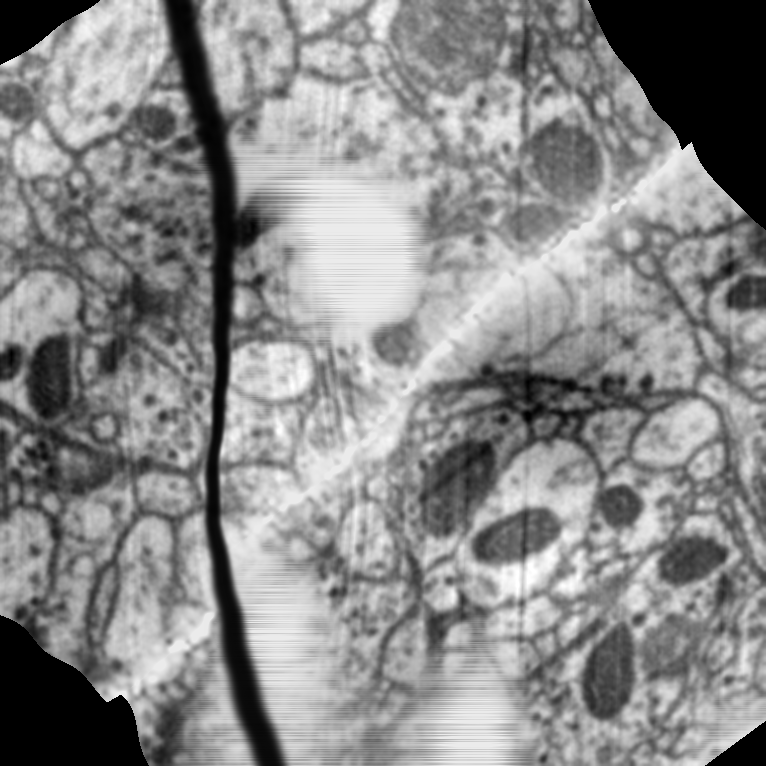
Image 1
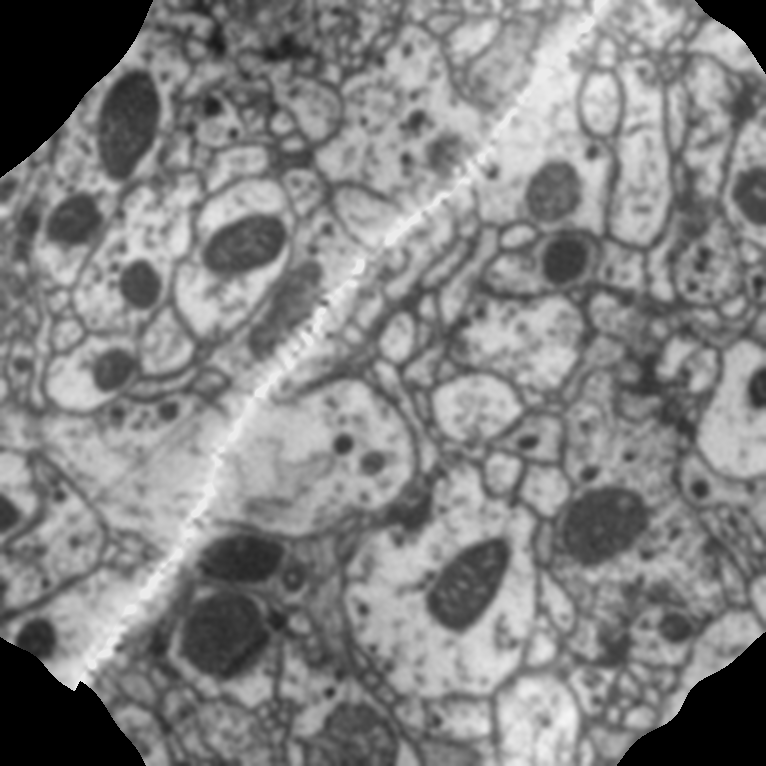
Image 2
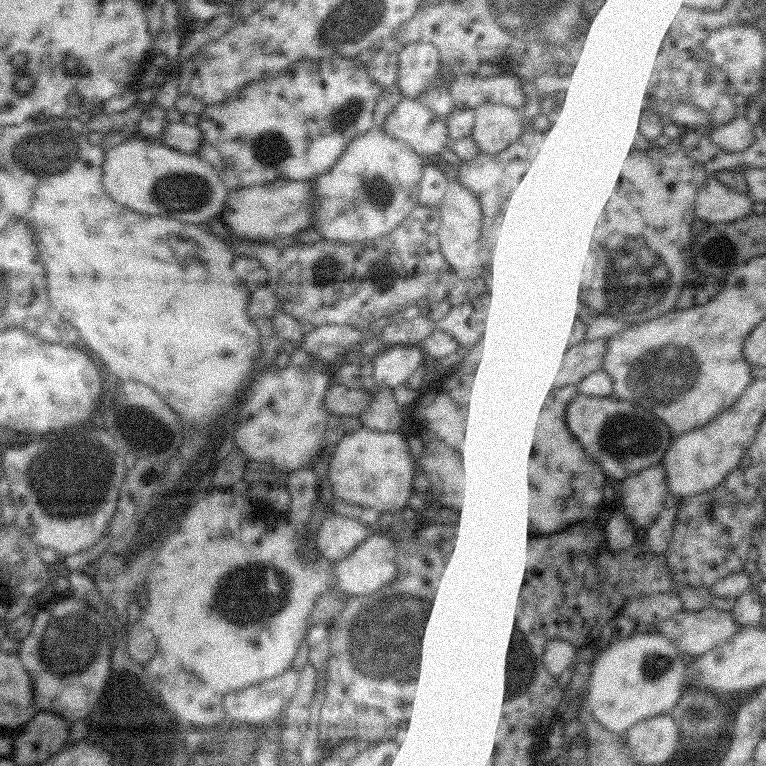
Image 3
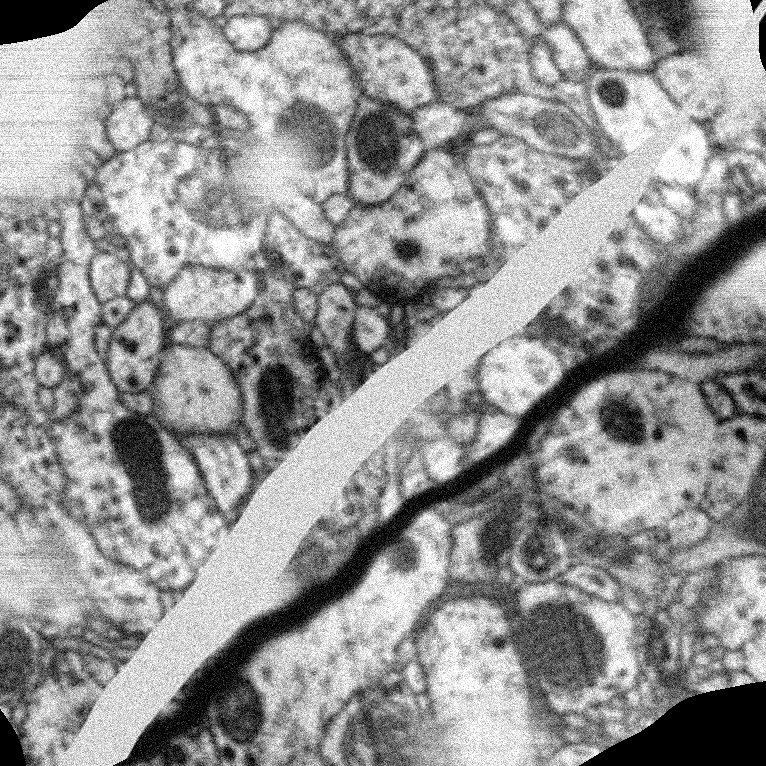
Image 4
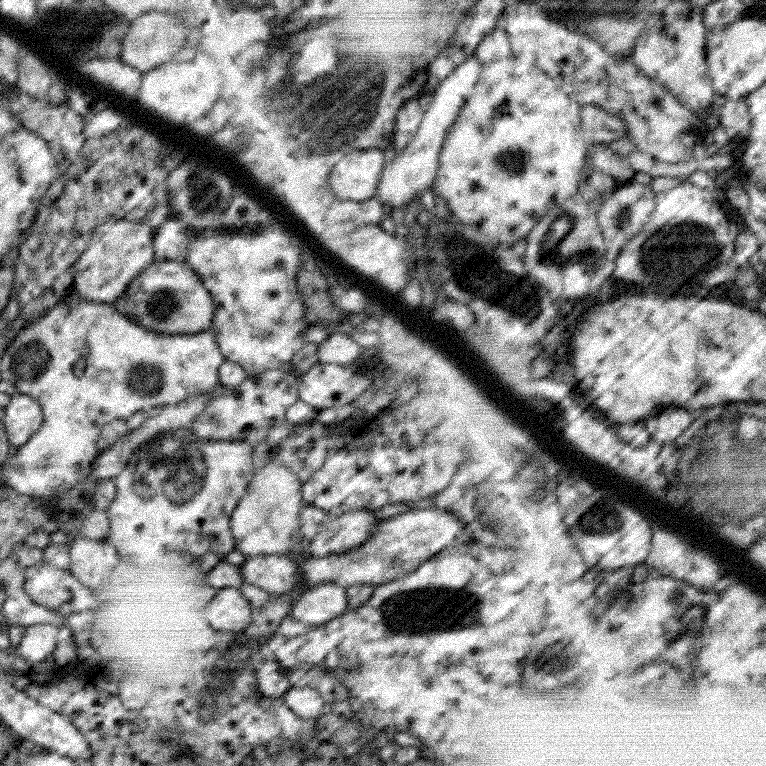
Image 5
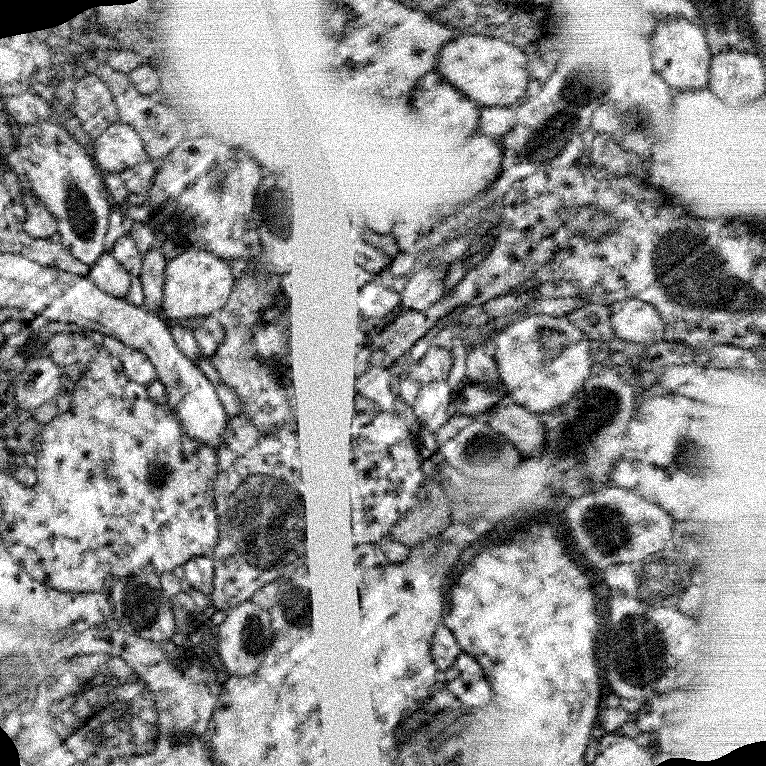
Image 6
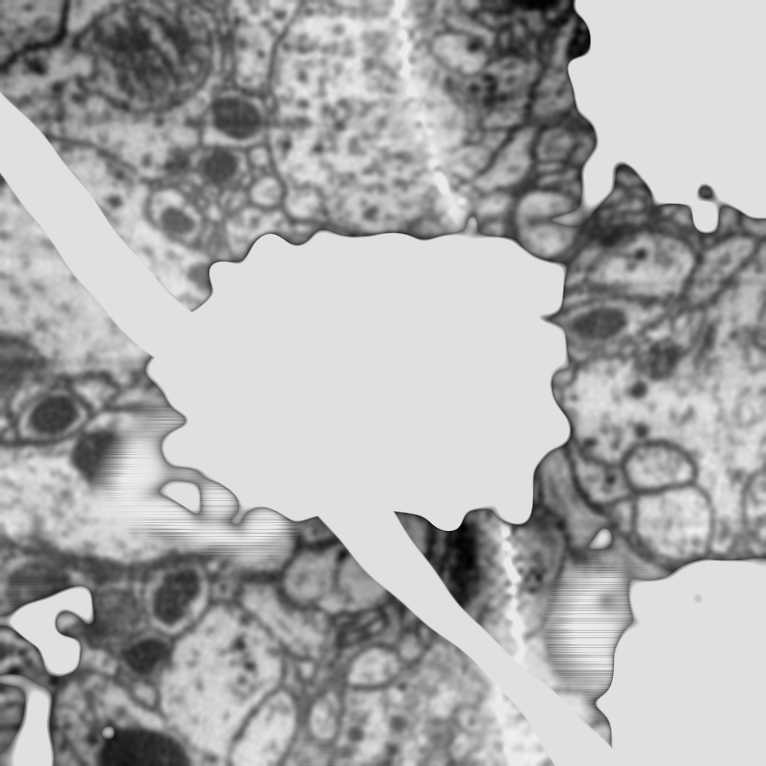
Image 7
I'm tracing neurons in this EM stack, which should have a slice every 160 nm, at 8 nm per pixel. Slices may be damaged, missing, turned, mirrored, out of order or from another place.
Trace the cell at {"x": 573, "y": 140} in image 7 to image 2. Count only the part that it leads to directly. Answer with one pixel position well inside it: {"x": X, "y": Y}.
{"x": 317, "y": 108}

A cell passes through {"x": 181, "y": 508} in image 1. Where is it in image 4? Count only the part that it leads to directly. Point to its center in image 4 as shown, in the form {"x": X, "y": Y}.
{"x": 437, "y": 122}

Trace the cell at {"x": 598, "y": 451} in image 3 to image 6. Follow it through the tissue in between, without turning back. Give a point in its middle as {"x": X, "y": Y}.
{"x": 448, "y": 120}

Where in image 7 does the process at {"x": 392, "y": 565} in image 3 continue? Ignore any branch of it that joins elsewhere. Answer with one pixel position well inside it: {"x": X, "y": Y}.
{"x": 376, "y": 667}

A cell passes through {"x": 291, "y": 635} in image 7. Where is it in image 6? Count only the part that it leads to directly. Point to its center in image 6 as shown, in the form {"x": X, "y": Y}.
{"x": 585, "y": 438}

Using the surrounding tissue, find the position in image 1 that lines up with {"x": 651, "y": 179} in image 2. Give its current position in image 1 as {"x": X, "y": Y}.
{"x": 124, "y": 557}

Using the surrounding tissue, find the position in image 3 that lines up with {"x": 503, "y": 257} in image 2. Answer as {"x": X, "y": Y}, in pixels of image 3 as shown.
{"x": 579, "y": 382}

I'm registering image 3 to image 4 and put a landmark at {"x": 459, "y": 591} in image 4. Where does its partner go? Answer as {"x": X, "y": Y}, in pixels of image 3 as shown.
{"x": 132, "y": 405}

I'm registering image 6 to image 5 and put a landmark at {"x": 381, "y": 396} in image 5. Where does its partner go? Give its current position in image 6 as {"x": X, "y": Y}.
{"x": 372, "y": 362}

